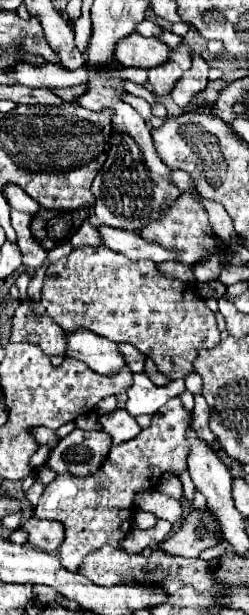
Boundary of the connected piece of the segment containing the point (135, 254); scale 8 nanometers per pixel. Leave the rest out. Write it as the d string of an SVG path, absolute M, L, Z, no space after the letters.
M100 226L98 228L104 240L104 246L126 254L132 260L152 260L154 264L162 264L162 262L176 262L176 252L174 250L166 250L164 246L158 246L154 242L144 240L140 234L136 232L128 232L128 230L116 230L116 228L108 228L108 226Z

